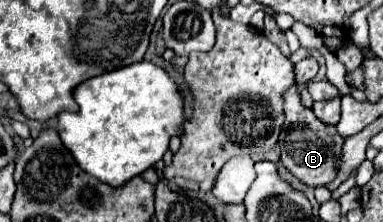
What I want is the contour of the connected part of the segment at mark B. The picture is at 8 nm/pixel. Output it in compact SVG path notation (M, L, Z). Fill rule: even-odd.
M291 85L283 93L283 105L285 105L285 123L279 137L281 147L281 161L287 167L291 175L295 175L299 181L303 181L309 187L323 187L337 175L335 163L341 155L343 137L337 137L337 129L329 125L321 125L311 109L305 109L297 97L297 87Z

